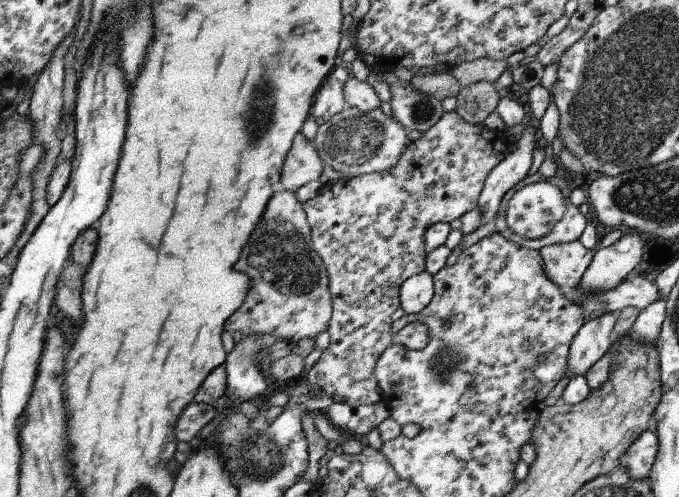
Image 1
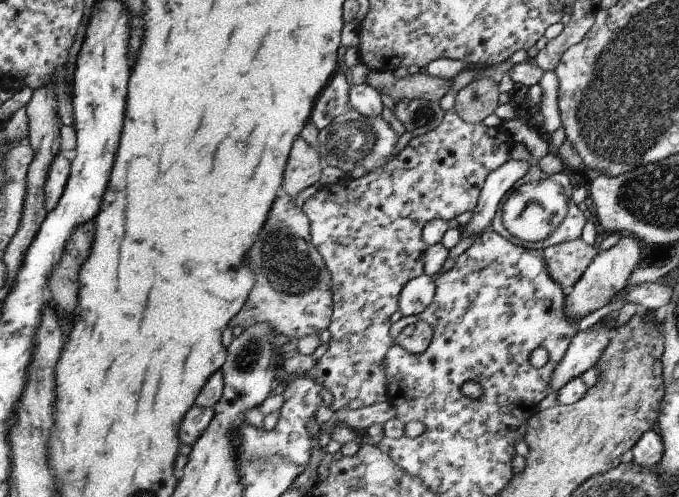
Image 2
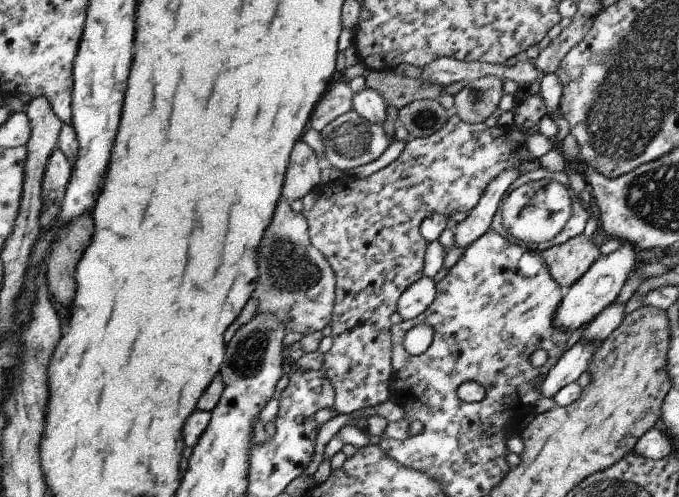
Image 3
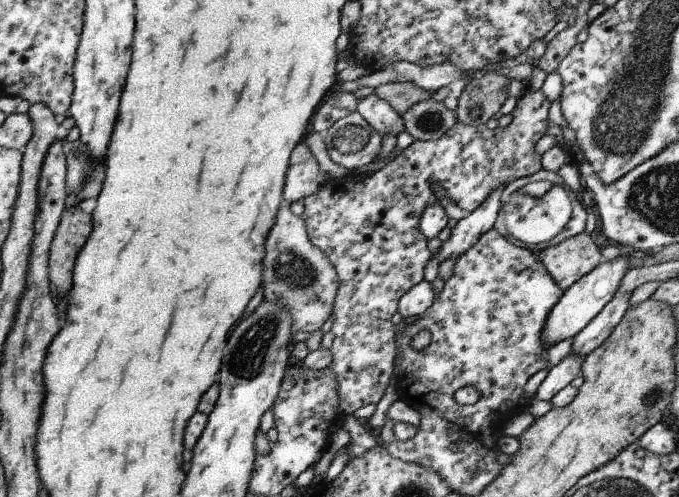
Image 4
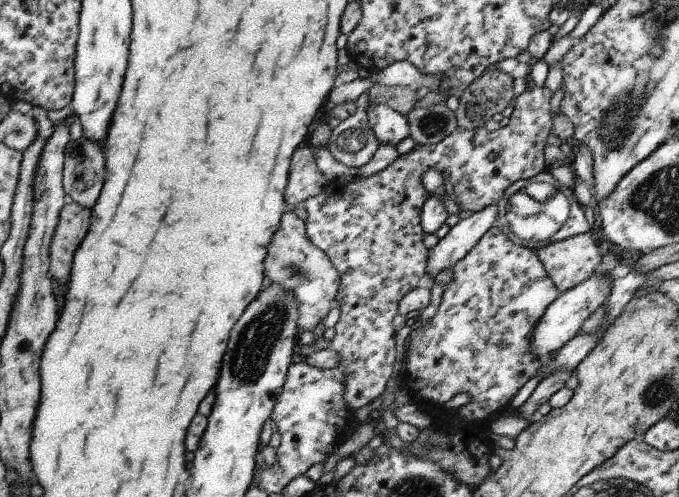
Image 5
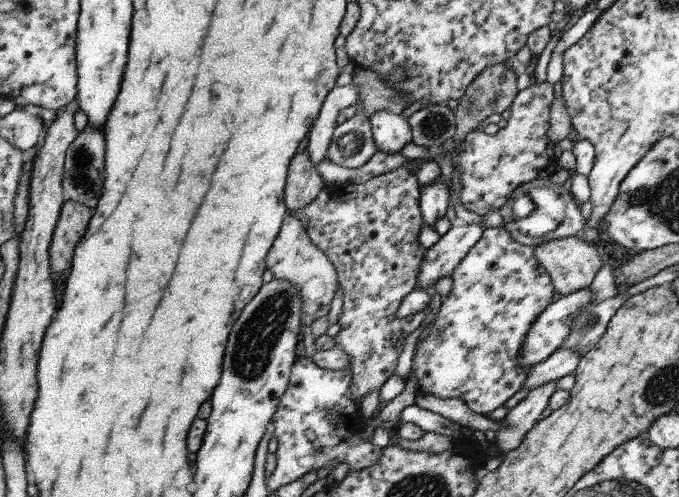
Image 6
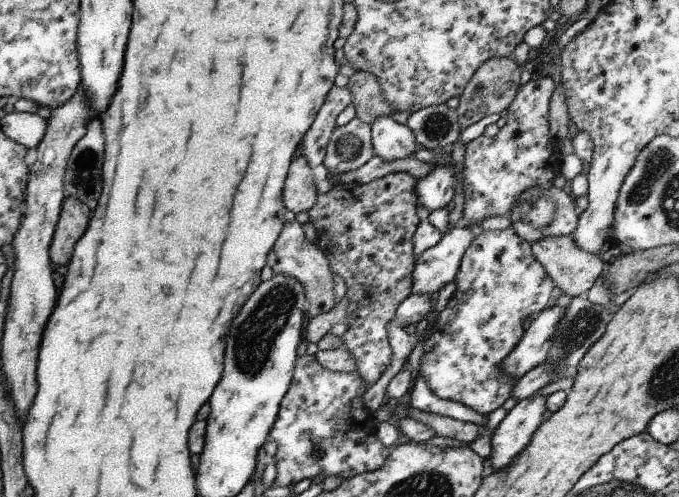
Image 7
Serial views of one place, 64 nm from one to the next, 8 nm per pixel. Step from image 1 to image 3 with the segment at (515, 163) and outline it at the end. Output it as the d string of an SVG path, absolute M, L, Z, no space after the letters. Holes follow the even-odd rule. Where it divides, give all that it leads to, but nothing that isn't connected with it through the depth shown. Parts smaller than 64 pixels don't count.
M506 169L488 183L478 204L470 211L467 218L453 229L454 245L451 249L464 250L491 228L495 214L500 212L500 204L503 202L506 190L518 176L520 176L519 171Z

